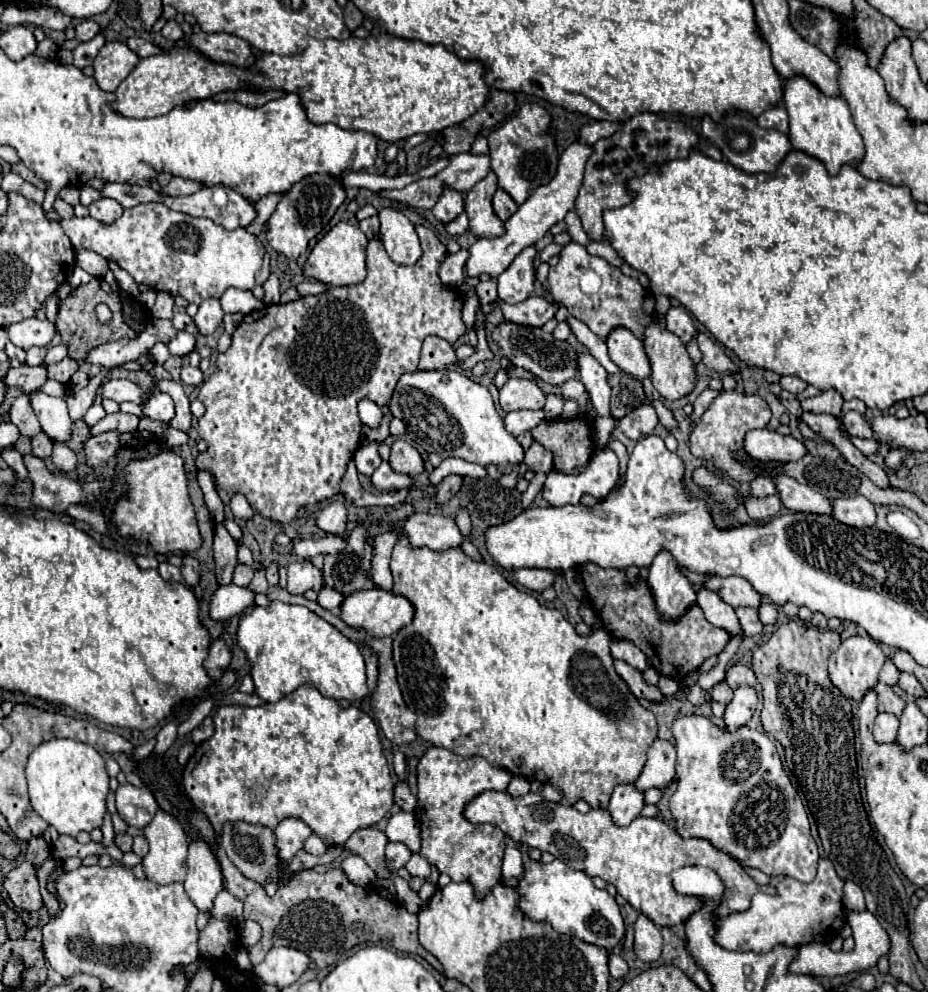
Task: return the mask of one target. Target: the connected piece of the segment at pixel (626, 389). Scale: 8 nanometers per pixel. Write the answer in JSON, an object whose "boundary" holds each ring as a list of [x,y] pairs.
{"boundary":[[[628,376],[628,382],[622,380],[612,388],[612,406],[610,406],[612,416],[614,418],[626,416],[628,412],[632,412],[640,404],[644,404],[644,400],[646,400],[646,394],[644,394],[642,382]]]}

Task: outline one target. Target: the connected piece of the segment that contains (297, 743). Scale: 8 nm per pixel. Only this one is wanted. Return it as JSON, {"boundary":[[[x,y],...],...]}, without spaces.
{"boundary":[[[312,684],[296,688],[280,702],[258,708],[220,706],[214,714],[214,726],[212,738],[198,744],[184,766],[182,784],[186,796],[208,816],[218,834],[226,822],[262,824],[274,830],[284,818],[300,818],[328,846],[336,846],[356,830],[380,822],[394,804],[394,782],[374,720],[360,708],[340,708],[336,700],[328,700]]]}

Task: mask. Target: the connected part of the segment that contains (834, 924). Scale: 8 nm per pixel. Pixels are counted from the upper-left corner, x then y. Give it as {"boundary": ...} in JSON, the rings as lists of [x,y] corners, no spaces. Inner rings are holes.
{"boundary":[[[828,858],[818,862],[818,874],[810,884],[798,882],[796,878],[784,878],[778,884],[778,894],[776,896],[768,896],[758,892],[752,898],[752,906],[746,912],[734,912],[726,918],[720,918],[716,922],[716,932],[714,932],[714,942],[726,950],[740,950],[740,952],[756,952],[756,954],[766,954],[770,952],[774,946],[782,944],[782,946],[790,946],[796,948],[800,944],[808,944],[808,942],[822,942],[822,944],[830,944],[840,928],[846,922],[844,916],[844,908],[842,908],[842,886],[844,882],[836,876],[836,870],[832,868],[832,862]]]}

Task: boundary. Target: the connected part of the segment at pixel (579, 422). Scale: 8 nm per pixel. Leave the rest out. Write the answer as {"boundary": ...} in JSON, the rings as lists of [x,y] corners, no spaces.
{"boundary":[[[576,416],[574,420],[544,420],[530,430],[532,438],[540,442],[554,456],[554,470],[562,474],[580,474],[594,454],[594,428],[590,416]]]}

